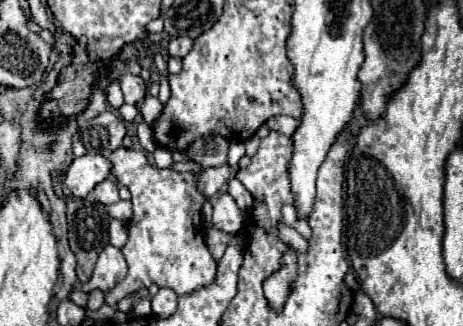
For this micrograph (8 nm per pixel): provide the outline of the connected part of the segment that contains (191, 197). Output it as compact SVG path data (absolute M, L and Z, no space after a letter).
M119 148L109 160L113 162L113 176L131 192L133 218L127 224L129 240L121 248L129 272L123 282L113 288L115 300L123 300L127 294L157 284L161 288L175 290L177 296L203 288L215 278L217 262L211 258L205 246L205 230L201 220L201 208L205 196L197 190L197 174L175 172L149 166L149 160L141 148Z

